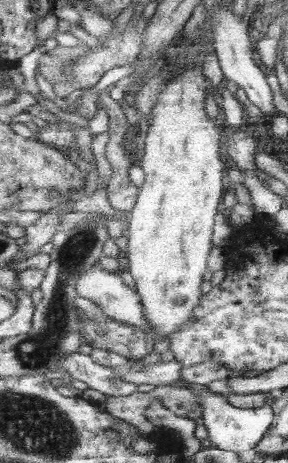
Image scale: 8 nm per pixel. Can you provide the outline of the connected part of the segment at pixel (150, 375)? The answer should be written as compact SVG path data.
M174 358L172 361L147 365L143 370L119 369L119 373L121 379L126 379L126 382L132 382L136 386L147 384L158 388L172 386L182 376L183 368L183 364Z

